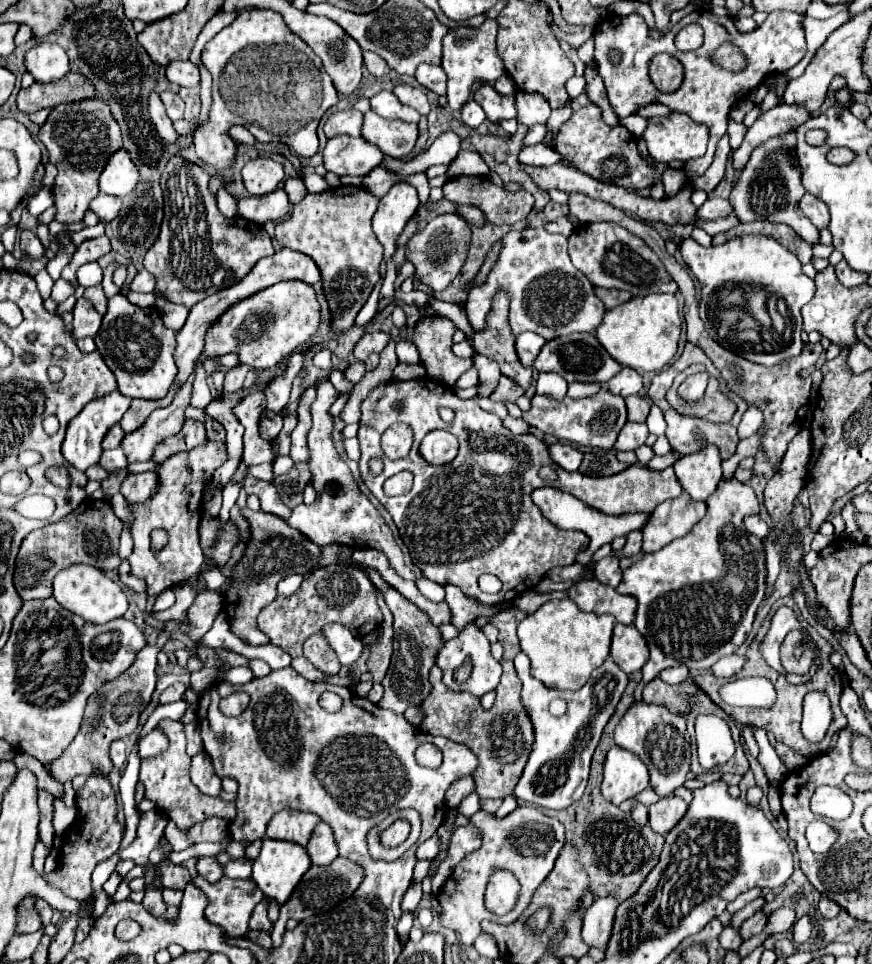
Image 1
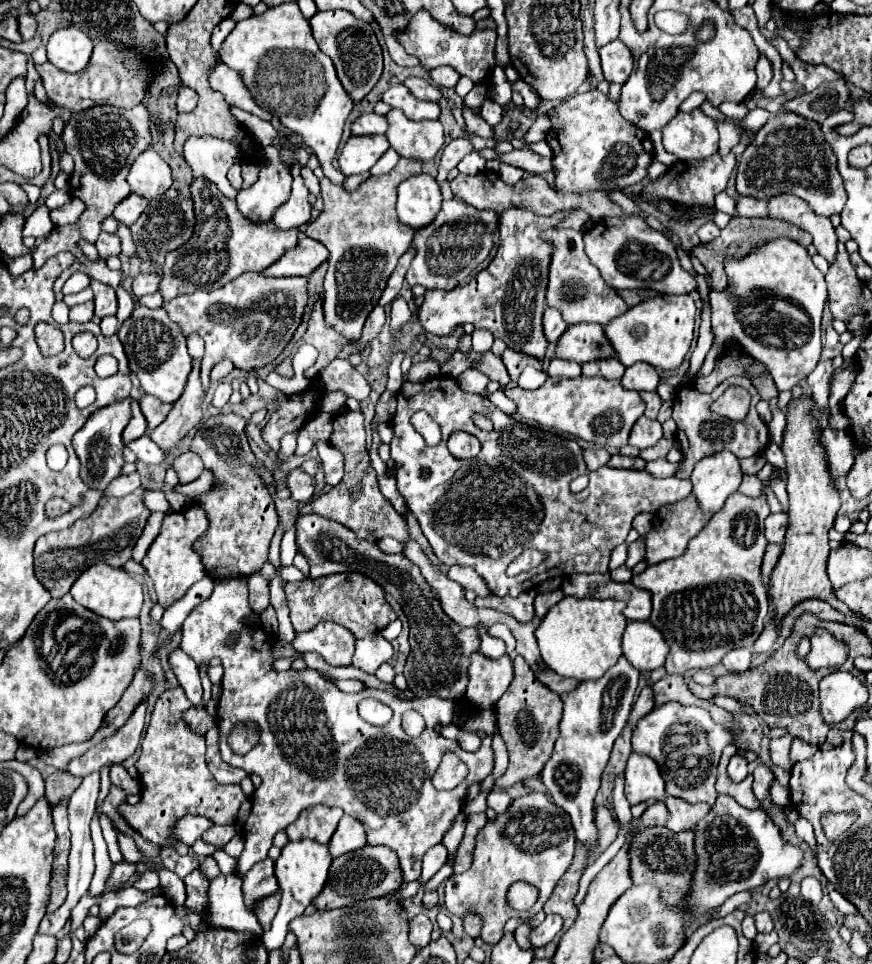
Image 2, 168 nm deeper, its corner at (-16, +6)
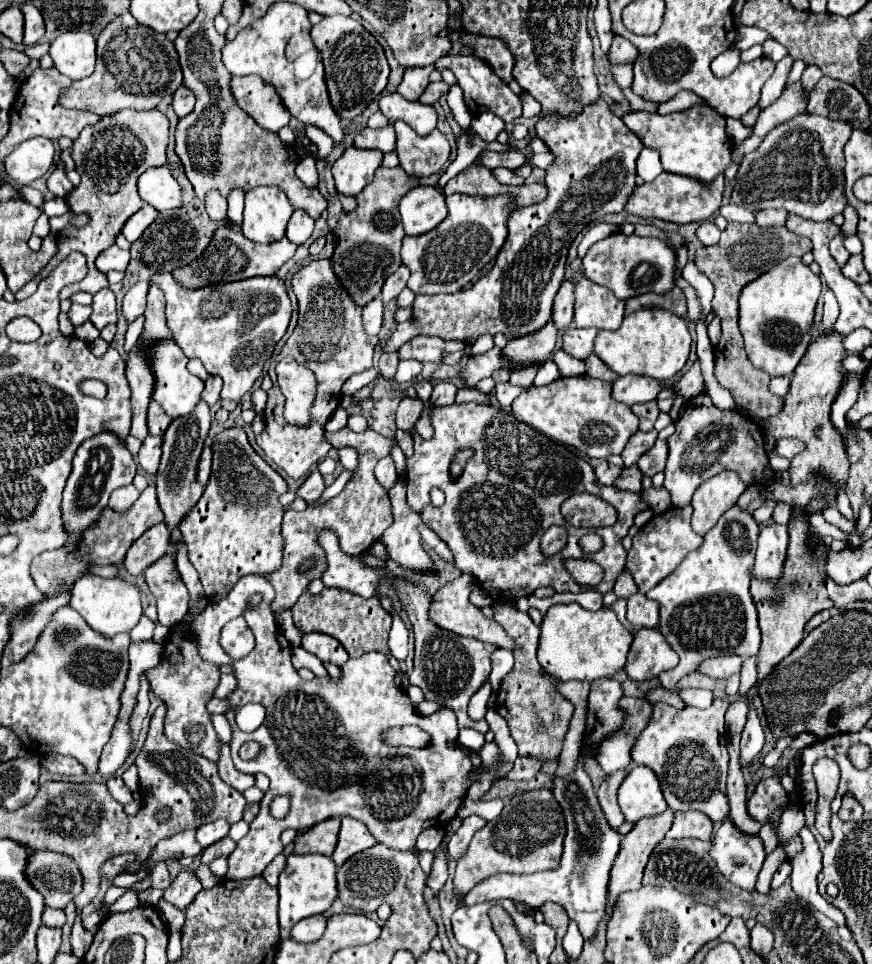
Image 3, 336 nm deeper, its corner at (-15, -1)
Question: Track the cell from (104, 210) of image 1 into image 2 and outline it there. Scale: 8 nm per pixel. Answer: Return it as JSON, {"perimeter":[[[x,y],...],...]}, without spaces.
{"perimeter":[[[132,193],[130,197],[126,197],[126,199],[114,209],[114,219],[118,219],[120,223],[124,223],[124,225],[130,227],[130,225],[140,217],[140,213],[146,209],[146,205],[148,205],[148,199]]]}

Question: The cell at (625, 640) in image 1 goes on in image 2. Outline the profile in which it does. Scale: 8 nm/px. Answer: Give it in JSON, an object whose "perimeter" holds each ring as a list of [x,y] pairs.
{"perimeter":[[[650,621],[628,623],[626,633],[622,637],[622,653],[634,669],[644,673],[662,667],[668,651],[668,643]]]}

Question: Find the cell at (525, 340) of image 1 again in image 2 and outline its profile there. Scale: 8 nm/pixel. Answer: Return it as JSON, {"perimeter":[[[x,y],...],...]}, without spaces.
{"perimeter":[[[546,307],[544,311],[544,333],[550,343],[558,341],[558,337],[566,331],[568,323],[562,319],[562,313],[554,307]]]}

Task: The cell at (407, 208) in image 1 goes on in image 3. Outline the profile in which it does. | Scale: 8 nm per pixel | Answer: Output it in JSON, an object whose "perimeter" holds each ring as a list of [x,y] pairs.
{"perimeter":[[[415,186],[401,198],[399,212],[407,236],[425,234],[445,220],[445,196],[435,186]]]}

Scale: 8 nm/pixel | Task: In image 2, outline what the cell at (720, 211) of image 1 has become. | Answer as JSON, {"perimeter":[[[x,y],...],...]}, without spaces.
{"perimeter":[[[740,197],[736,209],[738,209],[738,215],[744,215],[744,217],[768,217],[768,201],[764,199]]]}

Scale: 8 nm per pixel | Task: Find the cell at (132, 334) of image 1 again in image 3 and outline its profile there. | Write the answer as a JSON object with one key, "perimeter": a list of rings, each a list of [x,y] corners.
{"perimeter":[[[171,338],[155,340],[155,344],[145,344],[143,350],[147,352],[147,356],[151,356],[151,372],[155,372],[155,392],[151,398],[171,418],[189,414],[195,408],[195,404],[201,400],[201,392],[203,392],[203,380],[189,374],[189,370],[187,370],[189,358],[183,354],[183,350]]]}

